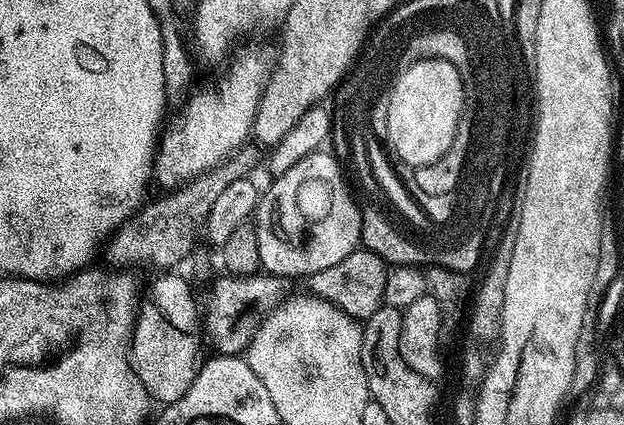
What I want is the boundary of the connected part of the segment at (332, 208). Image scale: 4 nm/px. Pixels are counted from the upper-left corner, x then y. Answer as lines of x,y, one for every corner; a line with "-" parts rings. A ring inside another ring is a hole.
327,150
312,151
294,169
286,169
286,173
275,180
272,191
264,191
256,204
254,226
258,237
258,257
260,266
267,274
277,277
284,275
304,275
310,277
322,269
330,269
342,261
342,257
350,257
361,246
360,216
361,208
356,208
348,187
344,184
344,175
340,172
341,160

